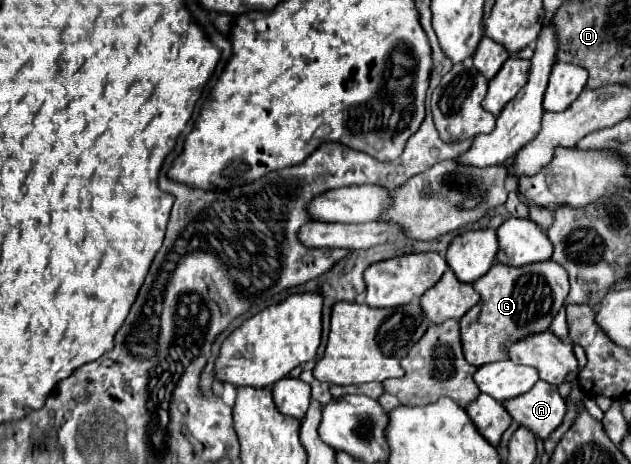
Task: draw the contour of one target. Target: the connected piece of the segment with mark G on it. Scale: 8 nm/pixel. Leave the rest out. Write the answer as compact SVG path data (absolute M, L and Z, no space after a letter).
M554 261L530 263L524 267L494 263L492 269L482 275L472 287L480 293L478 313L472 311L476 319L460 321L460 337L466 361L476 367L508 359L508 347L516 339L546 331L558 309L564 305L570 289L564 267Z

